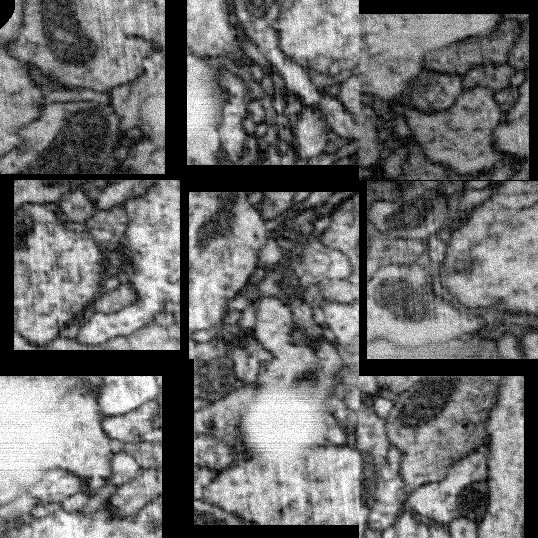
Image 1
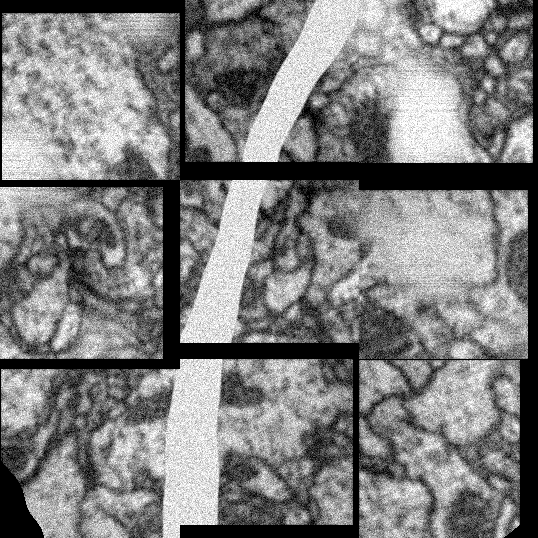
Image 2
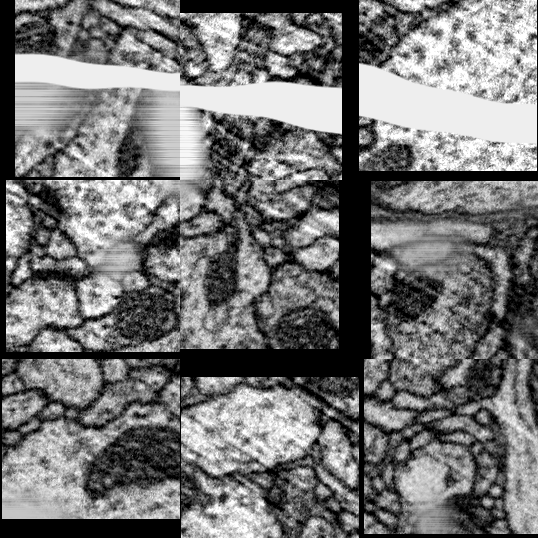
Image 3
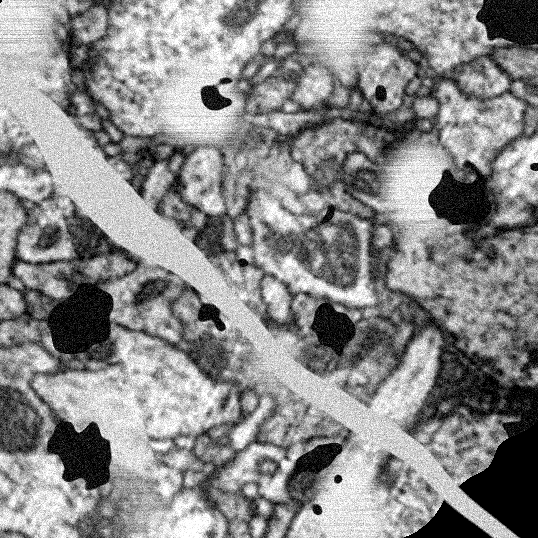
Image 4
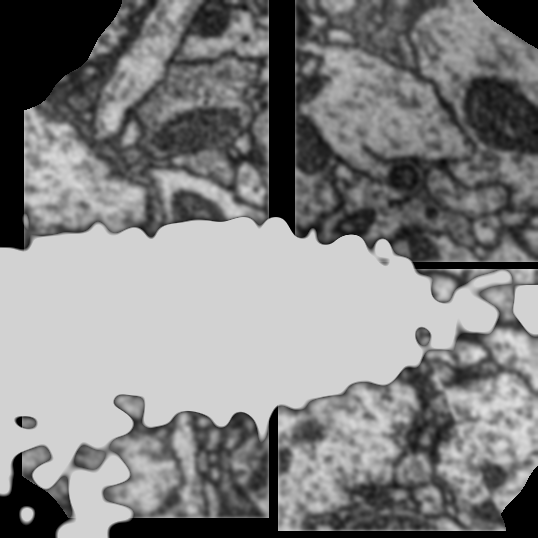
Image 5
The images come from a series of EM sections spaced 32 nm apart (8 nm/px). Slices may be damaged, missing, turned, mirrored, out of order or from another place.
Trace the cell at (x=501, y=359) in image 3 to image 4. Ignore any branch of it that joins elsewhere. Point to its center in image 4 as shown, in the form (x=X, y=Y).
(x=303, y=485)

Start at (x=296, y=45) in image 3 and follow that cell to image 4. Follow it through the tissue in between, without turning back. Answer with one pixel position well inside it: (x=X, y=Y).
(x=385, y=71)

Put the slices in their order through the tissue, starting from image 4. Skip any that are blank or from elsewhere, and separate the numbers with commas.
4, 5, 1, 2, 3

